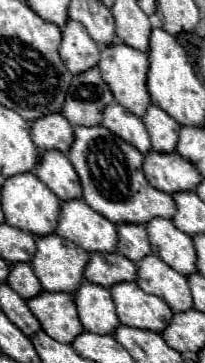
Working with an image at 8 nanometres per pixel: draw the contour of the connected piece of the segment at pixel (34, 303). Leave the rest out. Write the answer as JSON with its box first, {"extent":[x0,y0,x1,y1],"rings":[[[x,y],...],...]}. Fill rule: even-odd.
{"extent":[27,293,83,345],"rings":[[[47,293],[27,301],[31,313],[39,319],[41,329],[59,343],[71,345],[77,335],[81,335],[83,325],[77,317],[75,299],[69,293]]]}

